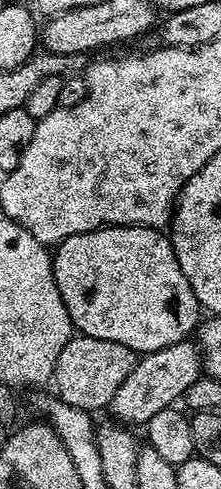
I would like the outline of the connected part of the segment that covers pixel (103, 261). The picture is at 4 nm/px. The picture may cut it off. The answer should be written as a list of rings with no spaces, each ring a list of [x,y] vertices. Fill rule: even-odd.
[[[98,227],[89,233],[77,233],[59,242],[51,256],[51,264],[72,328],[80,335],[97,337],[101,341],[117,341],[117,345],[125,345],[136,353],[146,353],[190,340],[196,334],[201,322],[201,308],[193,293],[193,285],[189,285],[189,277],[181,273],[170,238],[162,230],[153,227]]]

